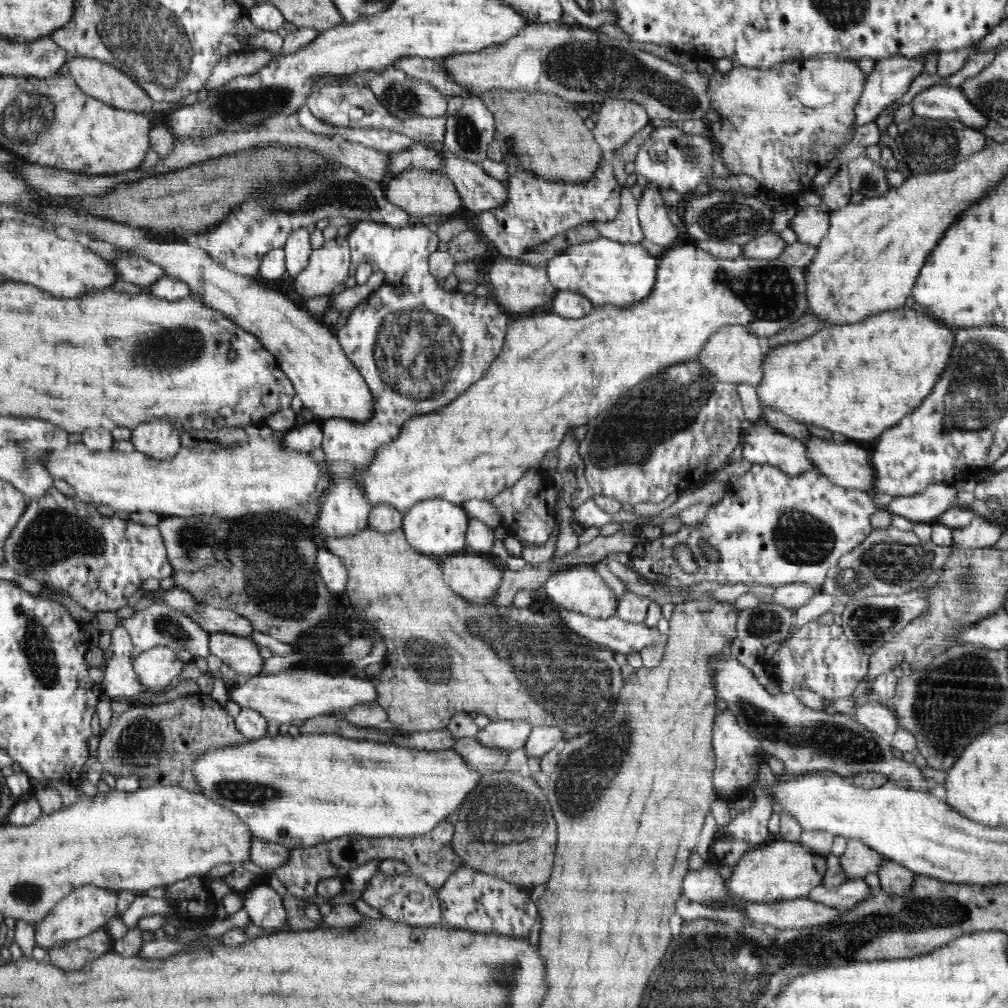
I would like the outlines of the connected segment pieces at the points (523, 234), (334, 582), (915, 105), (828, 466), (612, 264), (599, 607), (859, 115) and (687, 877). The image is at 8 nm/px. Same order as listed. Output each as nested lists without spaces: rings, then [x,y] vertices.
[[[604,156],[600,168],[594,178],[579,185],[573,182],[546,182],[545,178],[537,178],[537,174],[525,173],[525,170],[514,170],[513,166],[508,166],[508,182],[504,183],[507,187],[507,205],[503,208],[487,210],[484,213],[477,213],[478,229],[484,238],[492,242],[492,248],[497,253],[498,258],[511,258],[516,260],[517,256],[528,252],[533,246],[540,245],[552,239],[560,232],[566,232],[570,228],[588,224],[588,222],[610,222],[619,213],[621,203],[621,186],[616,181],[616,176],[611,166],[608,156]]]
[[[323,547],[317,552],[315,561],[316,570],[328,591],[332,594],[344,593],[348,583],[348,569],[344,568],[344,561]]]
[[[946,84],[926,88],[912,98],[911,105],[915,116],[934,121],[956,120],[976,131],[992,123],[988,116],[972,106],[959,88]]]
[[[808,437],[805,442],[808,458],[820,474],[836,483],[836,486],[858,489],[864,492],[875,491],[875,467],[871,465],[868,448],[864,444],[839,443],[819,437]]]
[[[605,237],[566,248],[562,254],[549,259],[546,270],[550,284],[558,291],[580,293],[592,301],[592,306],[612,305],[631,308],[654,289],[658,257],[651,256],[640,245],[622,245]]]
[[[593,564],[572,565],[552,574],[546,585],[546,595],[554,606],[566,612],[576,612],[592,618],[608,619],[617,614],[618,599],[610,586],[603,582]]]
[[[900,55],[868,62],[864,90],[855,108],[855,128],[869,122],[875,122],[882,111],[887,110],[894,102],[900,100],[902,95],[908,92],[912,80],[925,72],[924,59],[925,57],[906,58]]]
[[[706,864],[704,868],[690,870],[684,875],[681,892],[696,904],[712,902],[712,898],[728,898],[720,882],[724,882],[724,877],[713,870],[710,864]]]

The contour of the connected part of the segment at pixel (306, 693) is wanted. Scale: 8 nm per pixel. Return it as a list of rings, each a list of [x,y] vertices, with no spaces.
[[[294,668],[286,672],[250,677],[244,684],[236,683],[228,688],[227,696],[241,708],[256,710],[263,714],[267,721],[276,721],[282,725],[298,719],[306,721],[322,714],[340,717],[356,705],[376,704],[379,693],[375,689],[375,682],[368,677],[355,677],[348,671],[331,674]]]

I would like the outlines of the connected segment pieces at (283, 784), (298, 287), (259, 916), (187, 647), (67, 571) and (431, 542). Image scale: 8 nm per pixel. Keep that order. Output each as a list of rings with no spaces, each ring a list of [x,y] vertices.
[[[300,734],[299,736],[270,735],[259,739],[252,739],[252,742],[245,742],[243,745],[228,745],[224,748],[212,749],[212,754],[203,754],[194,764],[196,782],[199,782],[199,792],[212,802],[231,810],[246,822],[251,830],[251,835],[261,838],[266,842],[281,844],[288,849],[299,849],[323,844],[340,837],[365,836],[365,837],[415,837],[430,832],[434,826],[438,826],[448,814],[454,814],[460,804],[464,802],[466,794],[476,786],[483,774],[468,768],[464,758],[456,753],[454,749],[442,749],[441,751],[425,751],[420,749],[409,749],[396,747],[385,743],[372,741],[357,741],[351,738],[341,737],[333,734]]]
[[[347,236],[326,242],[319,250],[313,250],[307,268],[294,277],[292,289],[302,300],[328,296],[350,274],[350,246]]]
[[[263,881],[239,893],[243,910],[247,912],[252,924],[266,932],[281,932],[286,928],[288,913],[284,909],[282,897]]]
[[[154,604],[145,610],[138,611],[137,615],[126,620],[126,628],[131,636],[132,645],[140,653],[155,647],[166,646],[172,648],[173,652],[174,650],[188,652],[192,655],[193,661],[196,661],[197,658],[206,658],[211,654],[209,633],[186,617],[183,612],[176,611],[166,604]]]
[[[56,487],[40,498],[27,501],[27,508],[19,518],[10,536],[4,540],[5,559],[18,574],[38,579],[44,586],[53,587],[56,592],[70,596],[87,611],[98,613],[116,611],[128,605],[130,597],[142,587],[148,578],[172,577],[172,563],[168,560],[166,545],[158,526],[134,523],[130,519],[118,519],[112,513],[102,510],[95,503],[84,502],[80,497],[68,497]]]
[[[436,497],[412,505],[404,513],[401,526],[407,541],[417,553],[439,559],[442,556],[452,555],[466,546],[469,519],[461,505]]]

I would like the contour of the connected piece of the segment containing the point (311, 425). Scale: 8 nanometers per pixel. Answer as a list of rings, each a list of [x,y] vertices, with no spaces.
[[[300,422],[296,428],[282,432],[282,447],[286,451],[312,451],[320,448],[323,441],[321,422]]]

